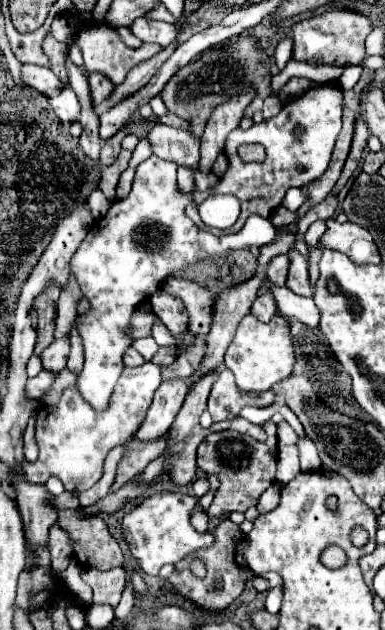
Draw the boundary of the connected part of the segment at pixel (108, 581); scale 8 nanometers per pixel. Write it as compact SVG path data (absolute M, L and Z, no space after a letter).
M82 568L82 580L94 590L96 604L108 604L112 608L118 606L124 590L124 568L112 568L108 572L100 572L98 568Z

